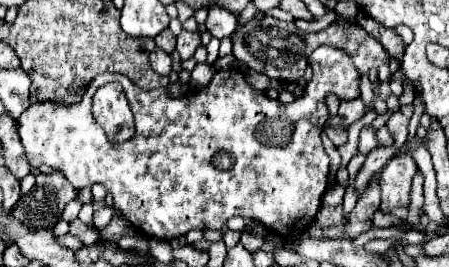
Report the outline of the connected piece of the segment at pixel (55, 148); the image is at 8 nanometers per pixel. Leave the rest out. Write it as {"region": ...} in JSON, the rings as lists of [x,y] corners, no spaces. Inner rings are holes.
{"region":[[[326,44],[318,46],[308,56],[308,64],[312,66],[314,76],[306,82],[304,96],[290,104],[282,104],[280,100],[272,100],[264,92],[254,90],[238,70],[220,70],[204,90],[182,98],[168,96],[164,88],[144,92],[130,78],[104,72],[96,76],[78,104],[32,104],[18,118],[18,136],[30,166],[38,168],[40,164],[48,164],[58,168],[78,190],[100,182],[112,192],[114,210],[152,238],[172,240],[186,236],[190,230],[220,230],[232,216],[256,220],[282,238],[298,236],[292,232],[304,232],[306,226],[314,222],[329,183],[330,161],[320,138],[328,118],[326,96],[336,94],[340,102],[360,96],[358,70],[342,48]],[[116,80],[124,88],[136,126],[134,138],[122,144],[110,142],[90,112],[92,90]]]}

